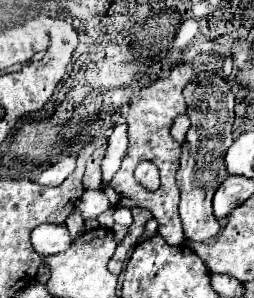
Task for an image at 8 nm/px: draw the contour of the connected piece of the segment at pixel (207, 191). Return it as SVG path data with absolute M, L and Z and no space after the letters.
M200 76L200 80L192 80L192 84L188 84L188 88L184 90L184 100L188 100L188 118L192 124L182 144L176 182L182 192L180 218L182 218L184 236L192 242L210 242L220 232L220 224L212 214L212 196L228 176L224 154L234 142L232 140L234 94L228 84L224 82L220 84L220 80L214 82L214 78L218 76Z

